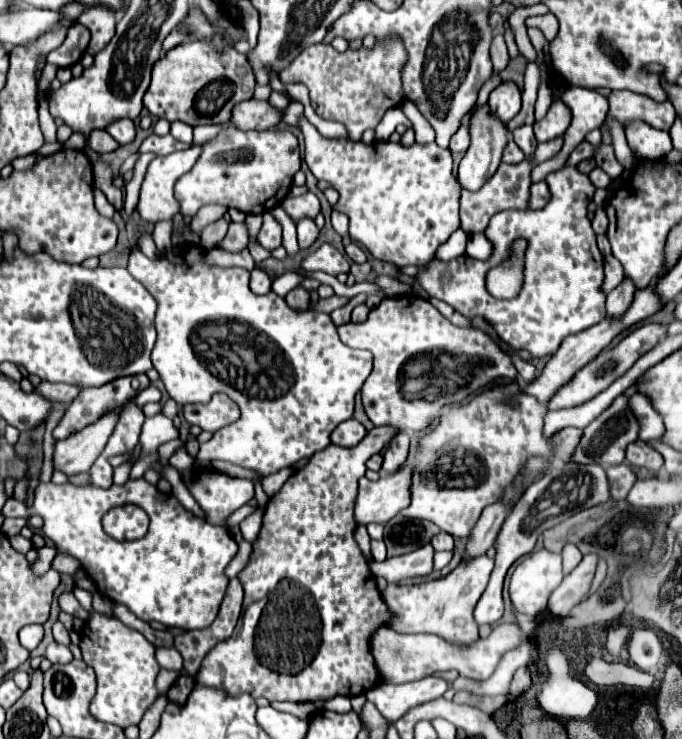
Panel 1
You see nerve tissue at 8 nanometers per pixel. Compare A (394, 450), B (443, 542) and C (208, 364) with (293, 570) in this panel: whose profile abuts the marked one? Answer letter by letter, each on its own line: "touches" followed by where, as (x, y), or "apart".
A: touches (392, 437)
B: apart
C: touches (320, 449)

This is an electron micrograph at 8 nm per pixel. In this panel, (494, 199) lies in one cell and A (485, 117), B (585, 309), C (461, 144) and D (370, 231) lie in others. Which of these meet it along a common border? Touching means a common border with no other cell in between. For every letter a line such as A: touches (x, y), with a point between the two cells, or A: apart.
A: touches (483, 183)
B: touches (501, 211)
C: apart
D: touches (459, 207)

